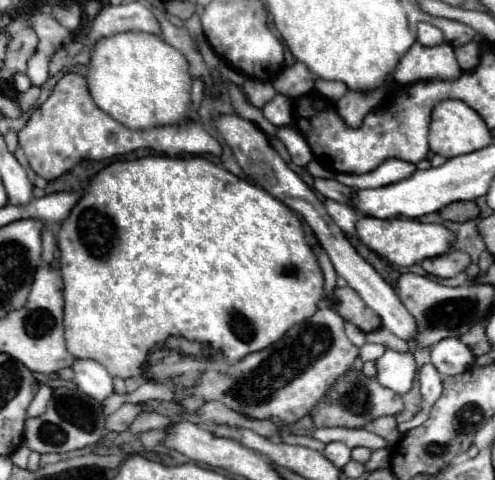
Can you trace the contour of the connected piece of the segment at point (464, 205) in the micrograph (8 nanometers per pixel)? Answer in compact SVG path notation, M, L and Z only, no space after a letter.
M459 201L459 203L451 203L447 207L443 207L439 211L439 215L443 219L449 219L449 221L469 221L469 219L475 219L479 215L479 207L475 201Z

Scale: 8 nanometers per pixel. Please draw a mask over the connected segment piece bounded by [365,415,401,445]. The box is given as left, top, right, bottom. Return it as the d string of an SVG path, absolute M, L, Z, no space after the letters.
M385 415L385 417L379 417L379 419L373 419L371 423L365 425L367 431L373 431L381 437L385 437L391 445L395 445L399 439L401 439L401 433L397 431L397 423L395 423L395 417L391 415Z

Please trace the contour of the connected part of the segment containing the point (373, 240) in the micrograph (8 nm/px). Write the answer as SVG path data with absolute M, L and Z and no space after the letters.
M361 217L355 225L357 237L377 255L385 257L387 261L399 265L399 267L411 267L427 257L443 255L451 249L451 243L455 241L455 235L437 223L419 223L415 219L367 219Z

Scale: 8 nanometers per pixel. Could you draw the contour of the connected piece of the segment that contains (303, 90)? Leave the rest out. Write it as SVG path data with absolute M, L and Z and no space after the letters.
M295 61L291 67L285 67L277 75L277 79L273 81L273 87L281 95L285 95L289 99L297 99L301 95L311 93L313 83L315 83L315 77L307 71L307 67L299 61Z

